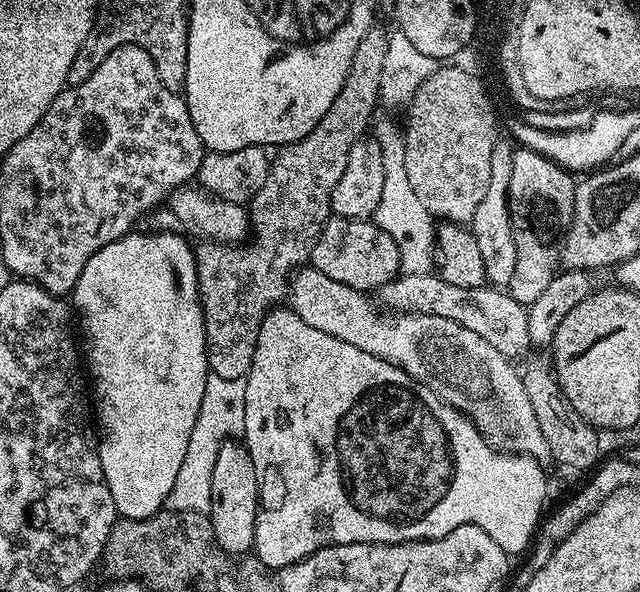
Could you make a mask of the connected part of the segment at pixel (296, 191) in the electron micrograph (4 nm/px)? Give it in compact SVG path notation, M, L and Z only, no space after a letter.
M370 27L364 38L360 38L356 54L352 54L352 66L348 66L348 78L344 78L340 94L336 94L332 106L328 106L328 114L324 114L324 118L320 118L320 122L316 122L316 126L312 126L312 130L304 134L304 138L300 138L295 144L283 144L275 151L278 153L273 153L264 186L260 186L258 193L248 201L252 239L241 246L202 242L194 248L198 300L202 304L202 317L206 327L206 363L213 375L233 380L245 377L252 366L262 319L271 308L285 301L282 299L286 296L286 288L288 292L288 281L292 273L309 261L310 248L322 233L322 225L332 215L330 210L332 190L336 182L340 182L340 174L344 174L344 166L348 162L348 150L352 150L352 142L361 140L367 135L375 119L374 107L380 104L381 74L384 54L388 49L387 35L387 29Z

